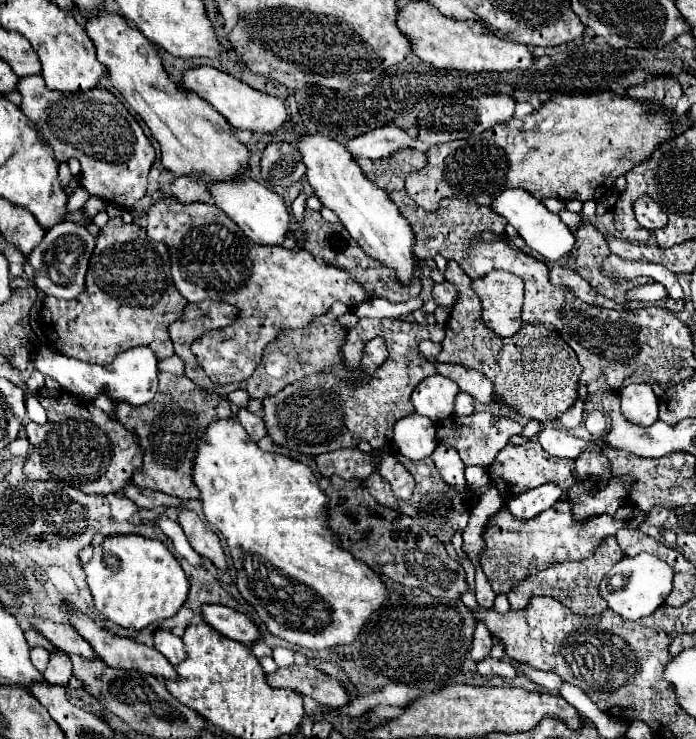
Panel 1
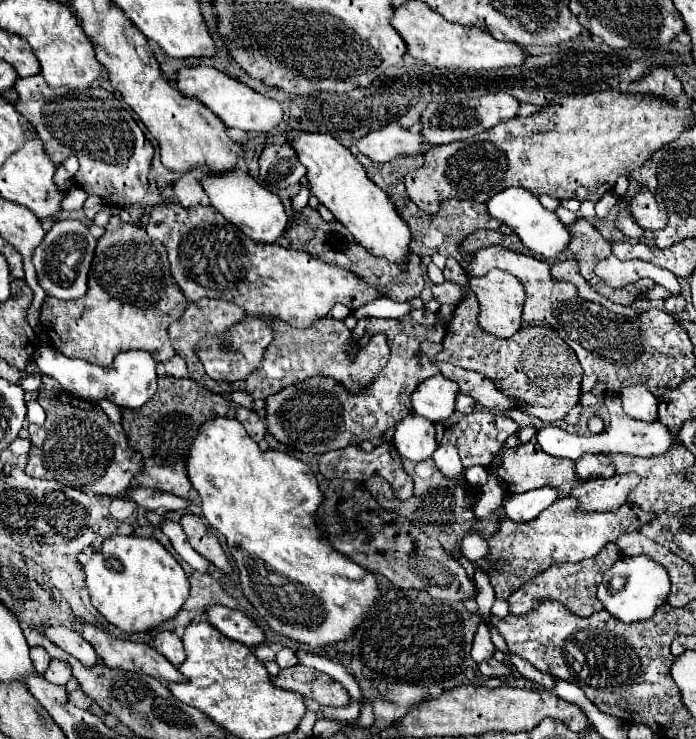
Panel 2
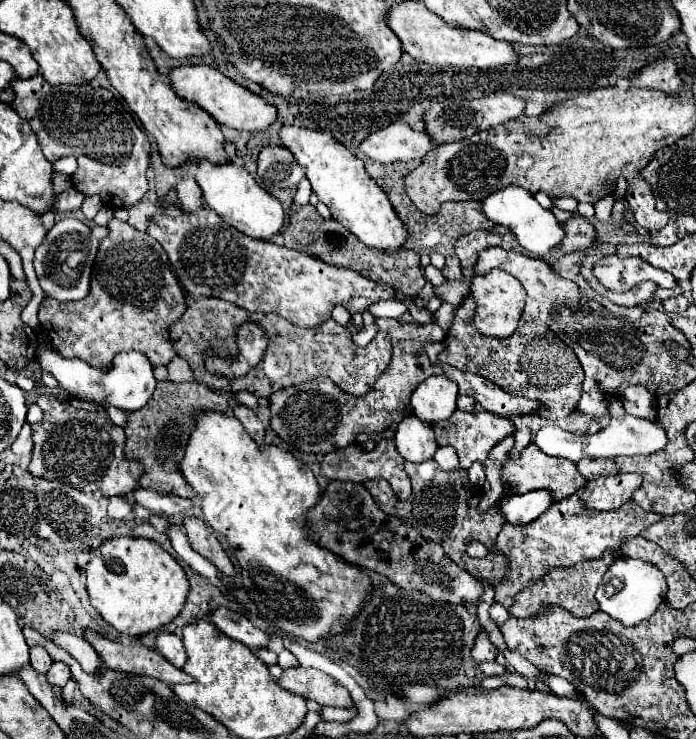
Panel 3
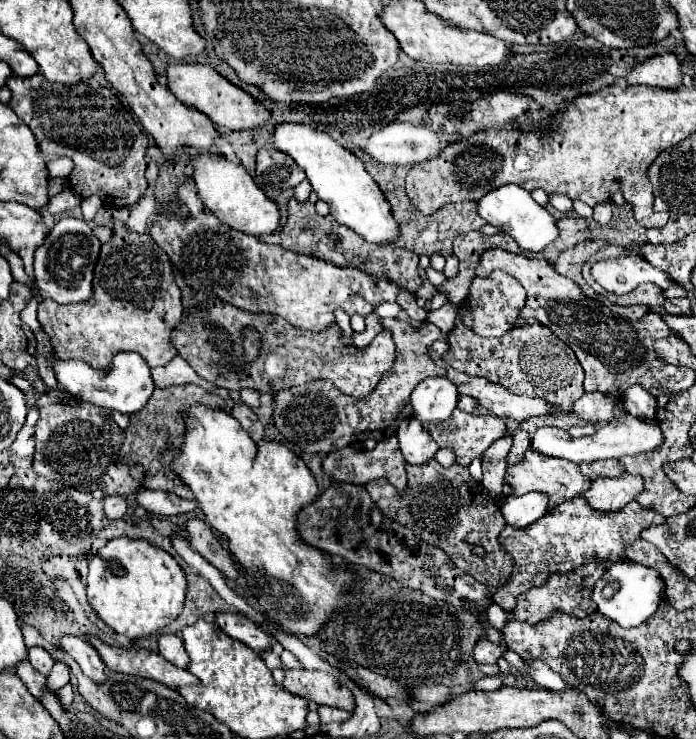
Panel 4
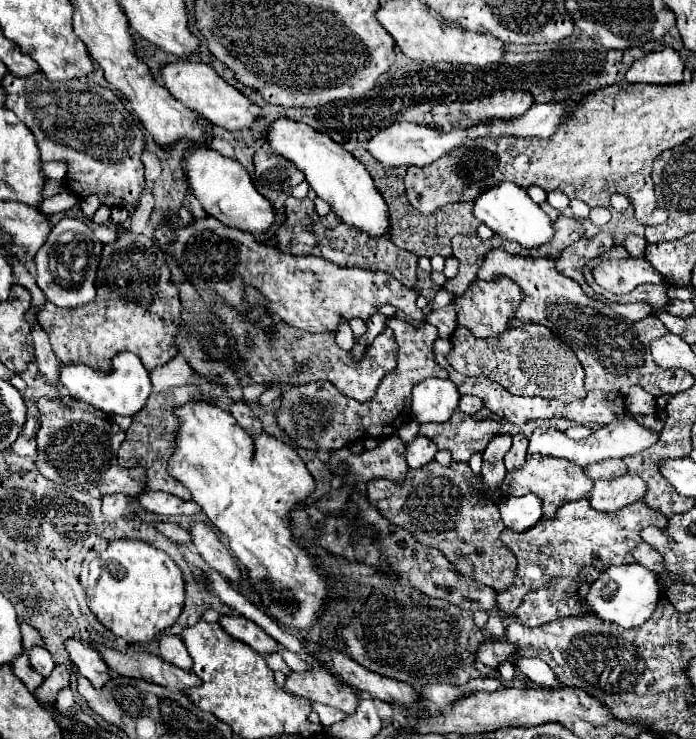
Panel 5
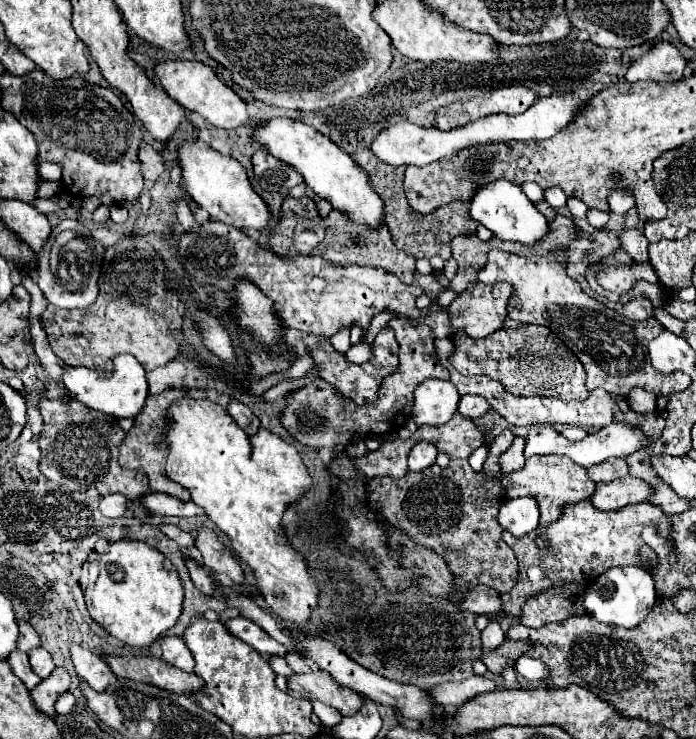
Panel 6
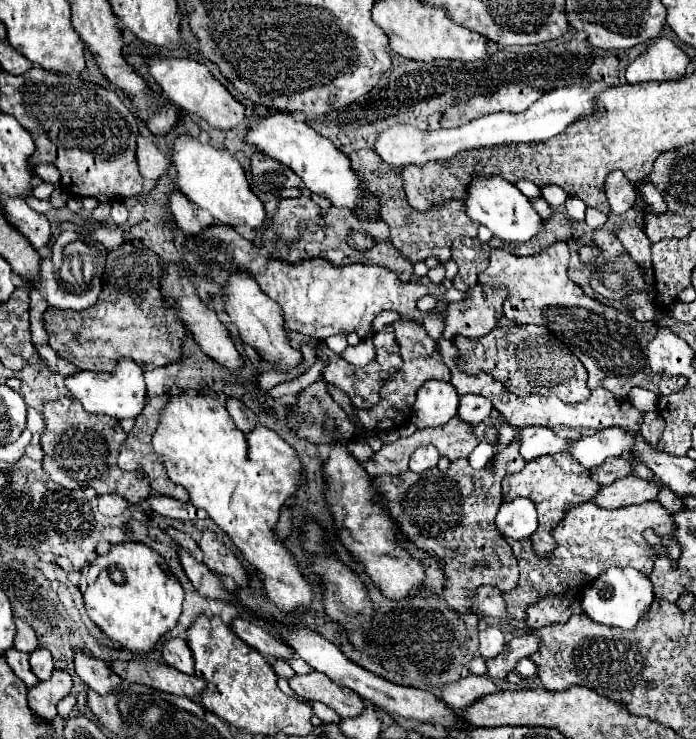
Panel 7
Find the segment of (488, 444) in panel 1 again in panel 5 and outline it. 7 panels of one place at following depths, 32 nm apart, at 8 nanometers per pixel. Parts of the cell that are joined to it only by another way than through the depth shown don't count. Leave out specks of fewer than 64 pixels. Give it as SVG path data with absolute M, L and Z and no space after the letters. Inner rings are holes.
M454 412L446 424L422 424L420 434L436 440L438 448L446 448L452 460L470 460L472 452L480 452L488 442L498 436L500 424L494 420L474 420L462 412Z

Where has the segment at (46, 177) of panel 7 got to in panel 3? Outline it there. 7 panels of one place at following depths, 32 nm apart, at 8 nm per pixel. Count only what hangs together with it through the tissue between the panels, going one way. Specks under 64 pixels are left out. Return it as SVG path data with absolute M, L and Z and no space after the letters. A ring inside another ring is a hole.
M72 156L52 162L52 174L66 174L66 176L70 176L72 172L76 172L76 160L72 160Z

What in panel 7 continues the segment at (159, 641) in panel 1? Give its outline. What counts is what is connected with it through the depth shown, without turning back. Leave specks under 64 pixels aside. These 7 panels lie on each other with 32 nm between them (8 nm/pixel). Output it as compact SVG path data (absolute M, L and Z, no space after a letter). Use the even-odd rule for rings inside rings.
M182 638L166 640L164 648L162 648L162 658L168 666L172 666L184 674L194 674L194 658L192 658L192 650L186 644L186 640L182 640Z

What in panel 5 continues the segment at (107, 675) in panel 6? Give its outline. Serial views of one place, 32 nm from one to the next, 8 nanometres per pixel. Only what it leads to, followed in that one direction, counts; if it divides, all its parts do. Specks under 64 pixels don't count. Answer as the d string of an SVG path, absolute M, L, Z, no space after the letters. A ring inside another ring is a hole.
M66 640L66 648L68 648L70 660L76 664L80 676L88 678L94 688L106 686L106 682L112 678L110 668L100 658L100 654L96 654L96 650L92 650L88 644L84 644L80 640Z

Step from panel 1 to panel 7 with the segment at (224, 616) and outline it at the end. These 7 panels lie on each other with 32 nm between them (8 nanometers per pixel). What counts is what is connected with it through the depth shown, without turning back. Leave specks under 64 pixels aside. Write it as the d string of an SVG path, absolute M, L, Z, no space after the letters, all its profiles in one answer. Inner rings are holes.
M236 618L232 624L232 630L252 648L256 648L264 658L290 658L294 652L288 644L276 640L266 628L256 624L248 618Z

